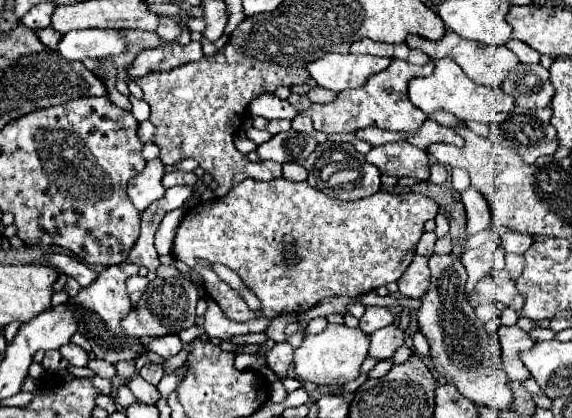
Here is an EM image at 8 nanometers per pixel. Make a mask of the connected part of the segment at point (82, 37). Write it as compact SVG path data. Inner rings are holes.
M72 30L60 38L56 52L60 52L68 60L84 60L84 58L102 58L110 54L120 54L126 50L124 40L118 36L118 30Z

